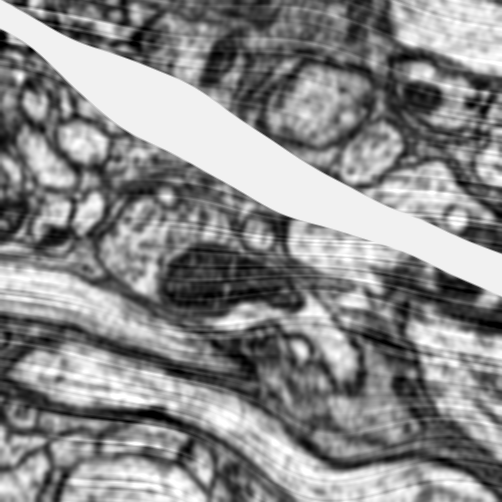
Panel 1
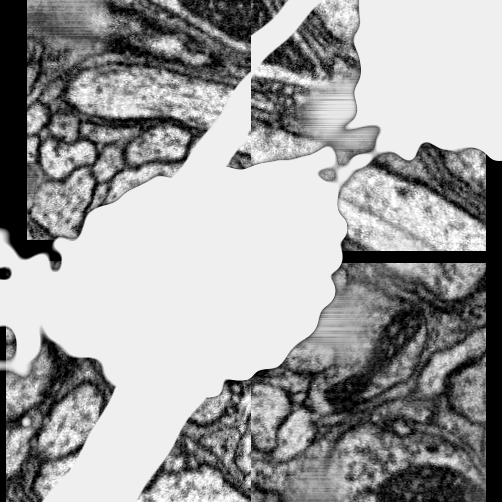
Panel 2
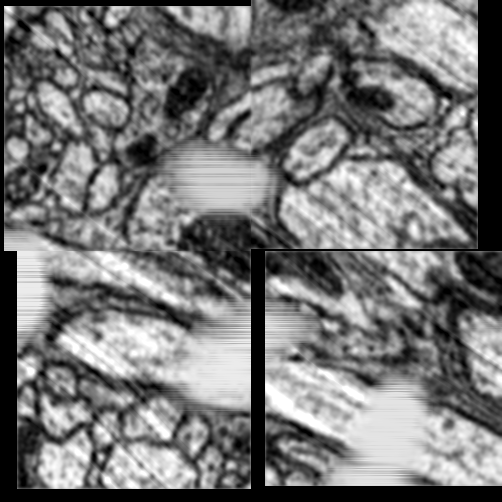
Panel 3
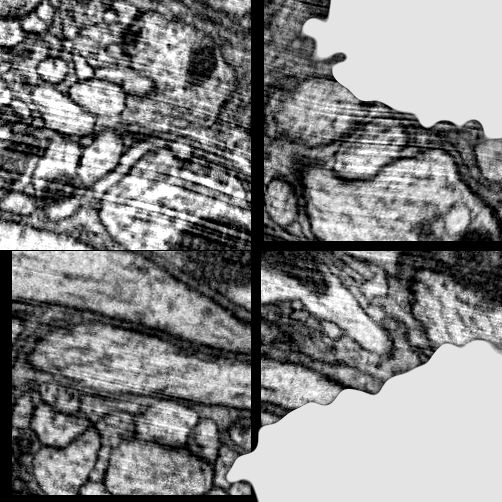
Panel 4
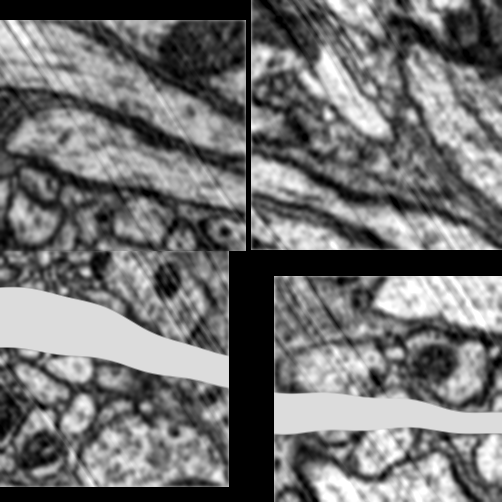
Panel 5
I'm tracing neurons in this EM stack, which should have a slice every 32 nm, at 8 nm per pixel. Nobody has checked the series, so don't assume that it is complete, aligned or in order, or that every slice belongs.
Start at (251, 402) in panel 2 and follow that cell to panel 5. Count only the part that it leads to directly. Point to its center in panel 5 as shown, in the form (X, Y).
(41, 452)

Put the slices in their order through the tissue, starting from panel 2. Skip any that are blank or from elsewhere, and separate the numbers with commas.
2, 3, 1, 4, 5

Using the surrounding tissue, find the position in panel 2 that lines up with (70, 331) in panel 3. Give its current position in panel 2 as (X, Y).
(74, 87)

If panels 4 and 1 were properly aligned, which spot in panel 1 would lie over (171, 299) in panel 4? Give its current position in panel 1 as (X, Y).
(156, 330)

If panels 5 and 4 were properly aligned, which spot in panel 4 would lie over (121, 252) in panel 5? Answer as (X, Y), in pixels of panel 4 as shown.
(155, 30)

